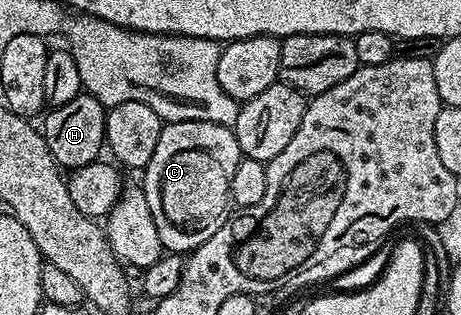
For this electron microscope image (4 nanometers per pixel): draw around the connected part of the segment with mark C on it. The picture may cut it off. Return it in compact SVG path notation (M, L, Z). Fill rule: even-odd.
M204 120L164 123L161 138L157 138L157 150L153 150L153 158L149 158L147 167L142 169L141 187L145 202L149 202L149 211L153 213L157 234L161 234L161 242L168 253L194 252L201 242L213 238L213 234L227 223L232 207L231 183L240 159L239 143L232 129Z

